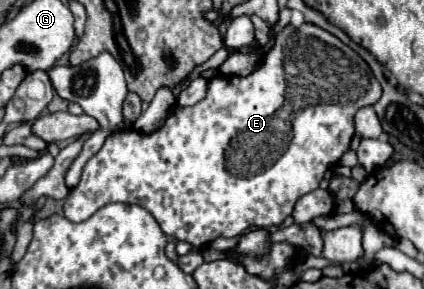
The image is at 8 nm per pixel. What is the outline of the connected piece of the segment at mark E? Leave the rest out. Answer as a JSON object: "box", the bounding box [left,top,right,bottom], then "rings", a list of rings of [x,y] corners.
{"box":[64,22,382,248],"rings":[[[304,22],[298,28],[288,24],[282,32],[276,34],[274,46],[262,58],[260,66],[252,74],[240,76],[240,78],[238,76],[214,76],[208,82],[204,100],[200,100],[198,104],[188,106],[188,108],[174,108],[172,114],[168,116],[168,120],[164,122],[164,126],[160,130],[152,132],[152,134],[142,134],[142,132],[136,132],[136,130],[124,130],[124,132],[112,134],[106,140],[106,144],[102,146],[102,150],[86,162],[82,178],[80,178],[80,184],[74,190],[70,190],[70,194],[66,198],[64,216],[68,220],[72,220],[72,222],[82,222],[82,220],[88,220],[102,206],[112,204],[112,202],[138,204],[138,206],[146,208],[156,218],[156,222],[160,224],[164,234],[174,236],[176,240],[190,242],[194,248],[200,248],[202,244],[212,242],[218,236],[236,238],[244,230],[248,230],[250,226],[262,226],[262,228],[278,226],[284,218],[288,218],[292,214],[296,200],[300,196],[304,196],[306,192],[316,190],[318,182],[324,176],[324,172],[328,168],[332,168],[334,164],[338,164],[340,156],[350,148],[350,140],[354,136],[354,114],[356,114],[356,110],[360,110],[362,106],[374,104],[380,96],[382,96],[382,88],[380,88],[378,80],[374,78],[374,74],[368,68],[368,64],[352,48],[348,48],[344,42],[340,42],[336,36],[332,36],[330,32],[322,30],[316,24]]]}

